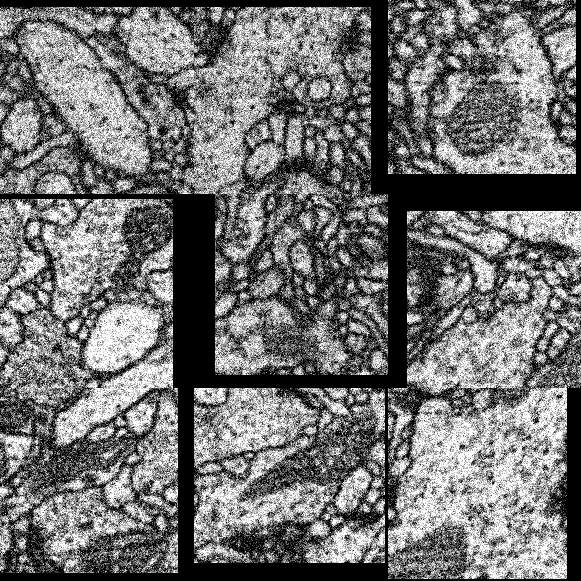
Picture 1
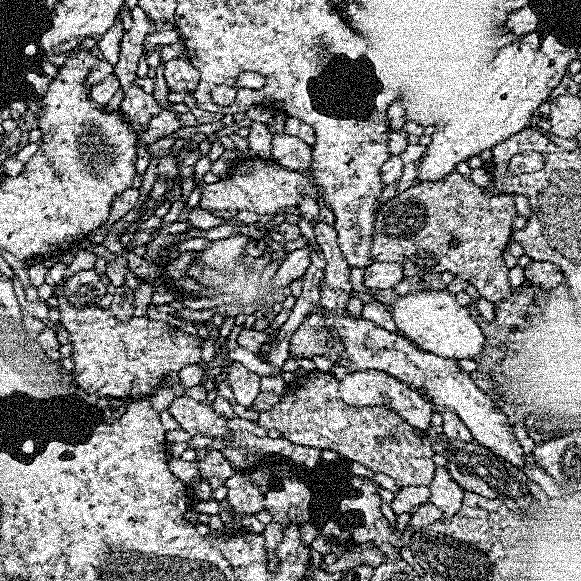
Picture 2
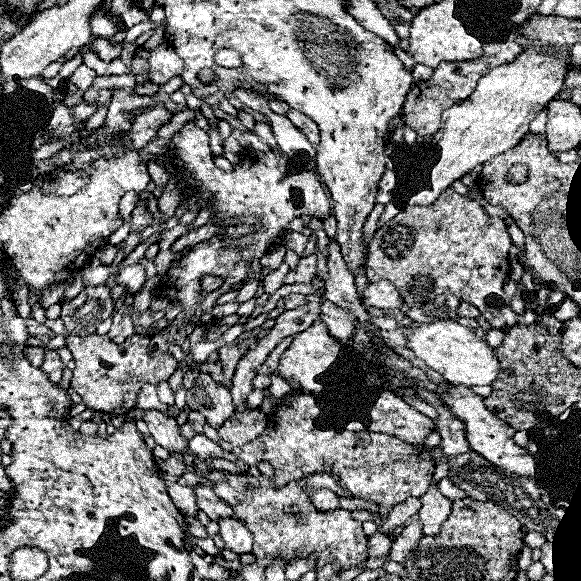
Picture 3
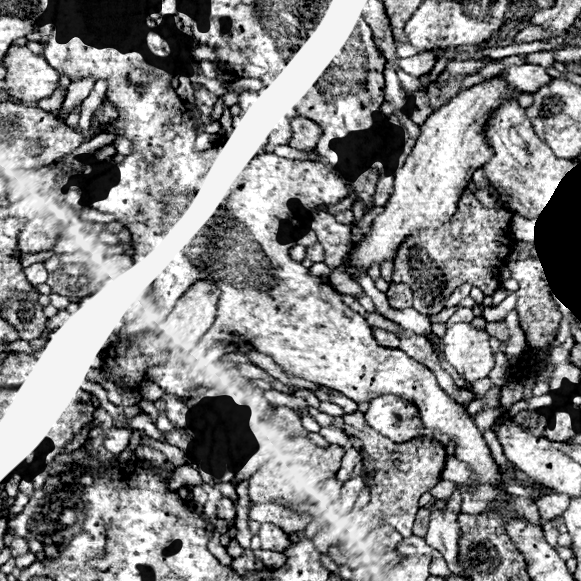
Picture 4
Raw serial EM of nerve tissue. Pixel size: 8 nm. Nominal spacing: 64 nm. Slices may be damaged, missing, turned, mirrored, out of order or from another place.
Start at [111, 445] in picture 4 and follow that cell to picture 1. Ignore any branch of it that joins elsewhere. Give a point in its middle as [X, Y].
[481, 399]

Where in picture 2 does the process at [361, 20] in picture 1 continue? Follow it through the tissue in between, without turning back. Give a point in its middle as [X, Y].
[166, 38]

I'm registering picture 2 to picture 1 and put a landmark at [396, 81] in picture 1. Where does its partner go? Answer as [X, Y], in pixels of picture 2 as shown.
[162, 115]

